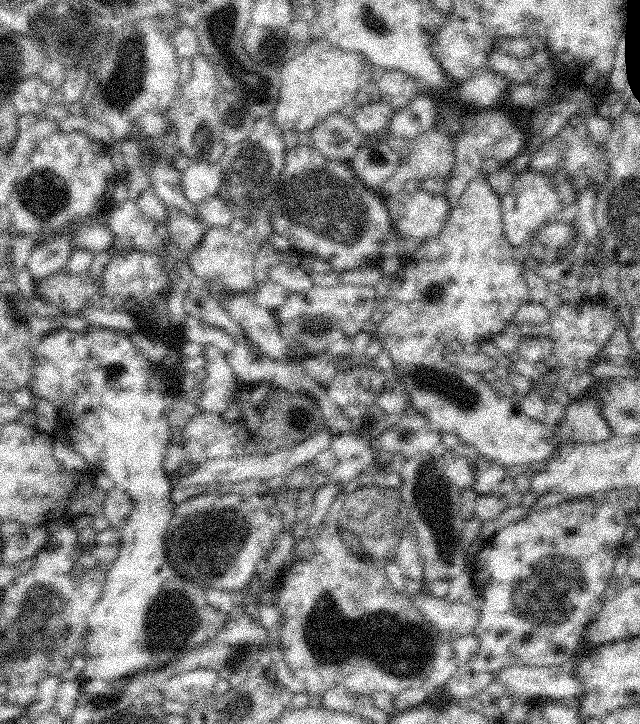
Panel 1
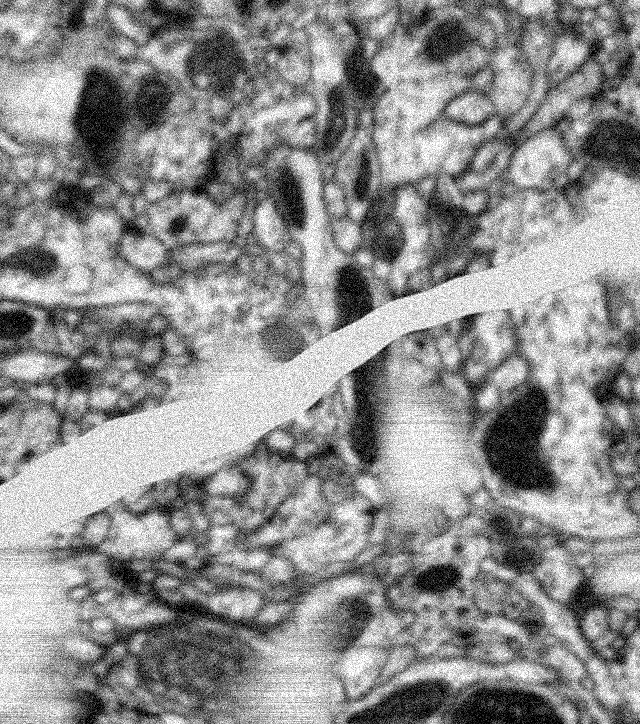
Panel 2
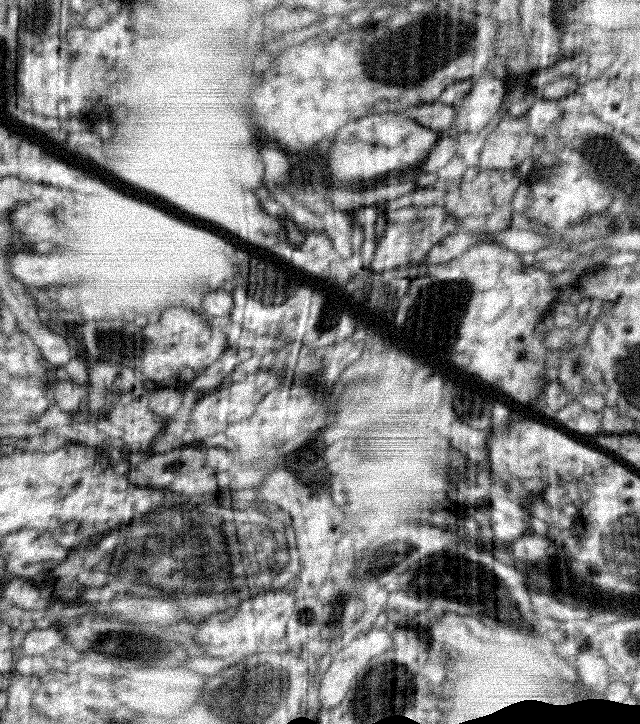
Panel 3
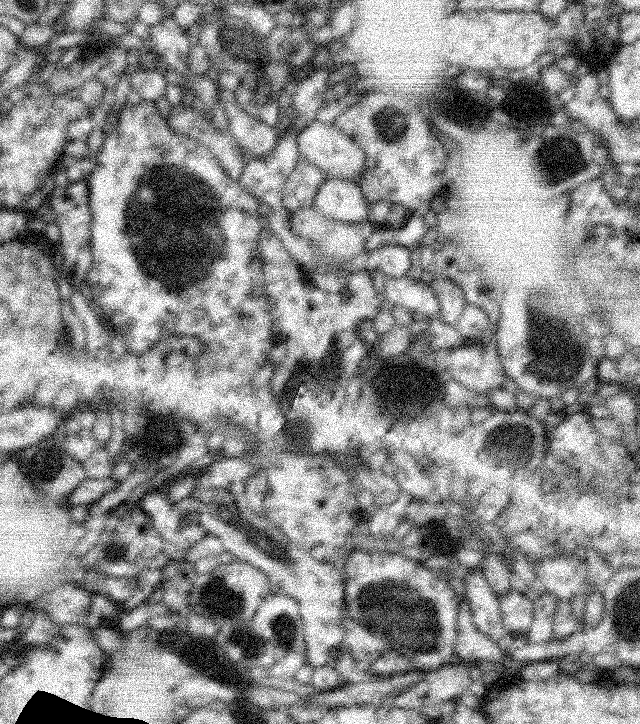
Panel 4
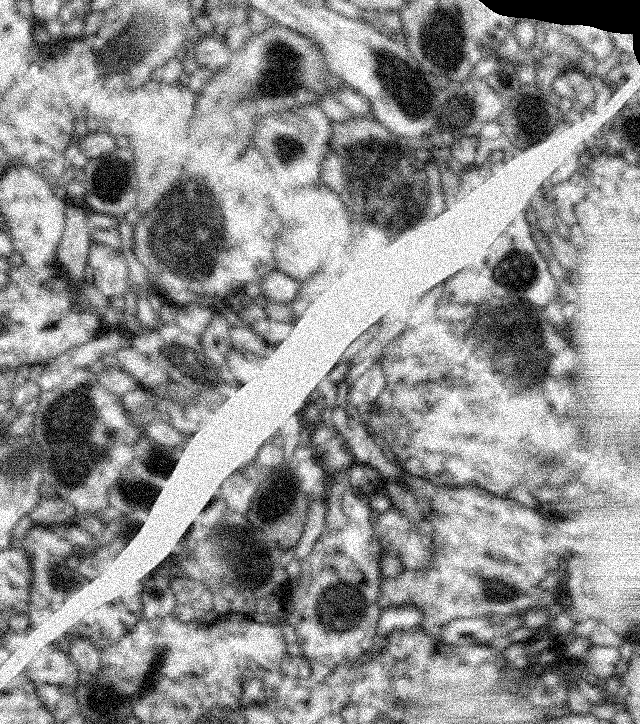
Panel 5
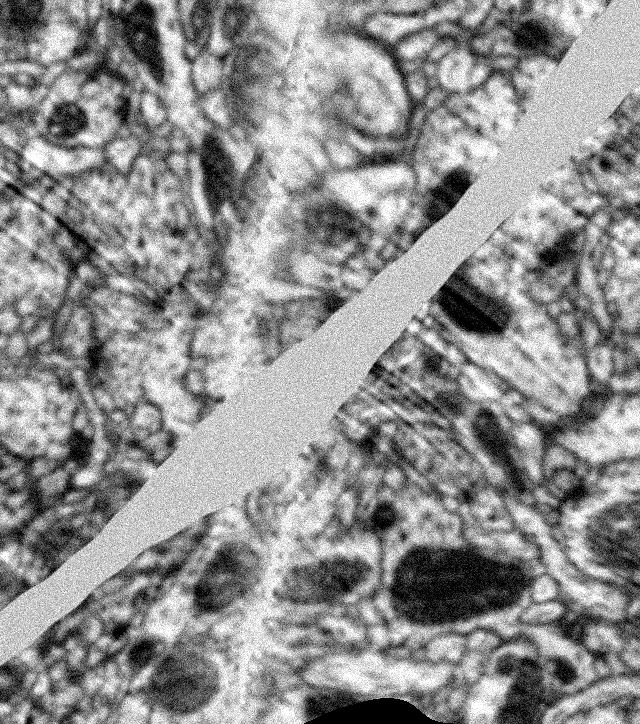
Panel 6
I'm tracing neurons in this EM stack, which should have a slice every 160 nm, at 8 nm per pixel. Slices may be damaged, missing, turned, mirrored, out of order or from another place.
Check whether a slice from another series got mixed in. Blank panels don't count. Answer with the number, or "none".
none

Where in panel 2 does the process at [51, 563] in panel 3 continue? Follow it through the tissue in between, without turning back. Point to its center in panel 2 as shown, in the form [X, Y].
[78, 648]

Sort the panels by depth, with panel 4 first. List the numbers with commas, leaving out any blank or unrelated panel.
4, 5, 1, 6, 2, 3

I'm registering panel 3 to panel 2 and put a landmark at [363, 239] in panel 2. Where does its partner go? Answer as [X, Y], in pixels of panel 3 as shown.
[275, 179]

